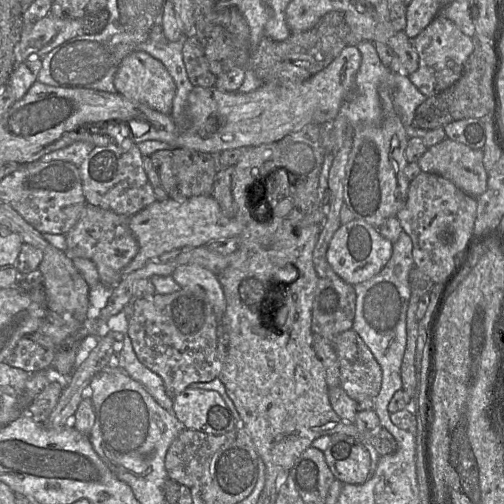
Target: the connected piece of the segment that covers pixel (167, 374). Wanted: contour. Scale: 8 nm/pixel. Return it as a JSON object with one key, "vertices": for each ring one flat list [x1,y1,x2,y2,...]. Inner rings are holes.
{"vertices":[[180,288,170,294,155,293,135,299,132,306,134,311,129,319,128,334,135,353,140,362,162,378,165,390,172,399,193,383,210,382,219,377,218,319,203,292]]}

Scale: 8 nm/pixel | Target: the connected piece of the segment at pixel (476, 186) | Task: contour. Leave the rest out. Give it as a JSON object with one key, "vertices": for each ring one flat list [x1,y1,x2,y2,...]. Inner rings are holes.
{"vertices":[[445,138,440,143,427,148,418,160,421,172,433,173,451,181,464,193,479,197,487,189,488,173,483,165,483,150,474,150,464,144]]}

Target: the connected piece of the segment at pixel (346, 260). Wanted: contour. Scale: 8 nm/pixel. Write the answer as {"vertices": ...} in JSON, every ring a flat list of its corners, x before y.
{"vertices":[[354,218,342,224,334,233,326,253,326,259,333,271,345,282,355,286,376,276,392,255,393,243,384,238,377,228]]}

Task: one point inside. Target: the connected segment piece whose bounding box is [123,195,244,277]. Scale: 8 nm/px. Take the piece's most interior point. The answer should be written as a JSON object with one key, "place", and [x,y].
{"place":[164,225]}

